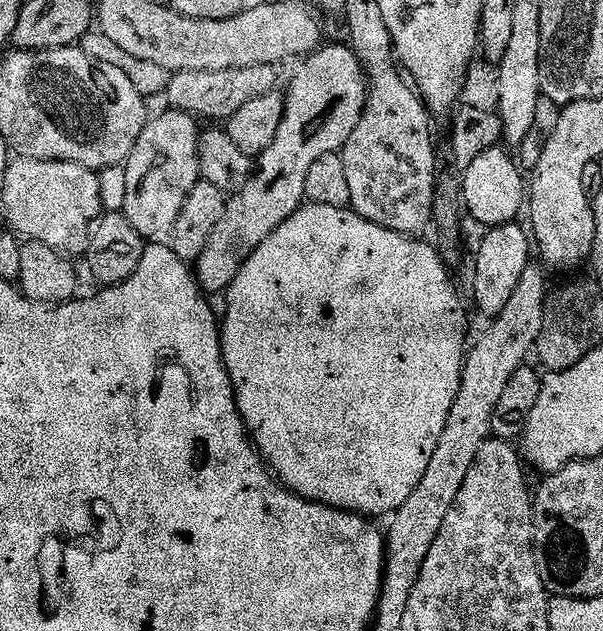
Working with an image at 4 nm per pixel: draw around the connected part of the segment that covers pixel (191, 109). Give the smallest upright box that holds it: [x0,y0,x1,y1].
[165,66,276,119]

